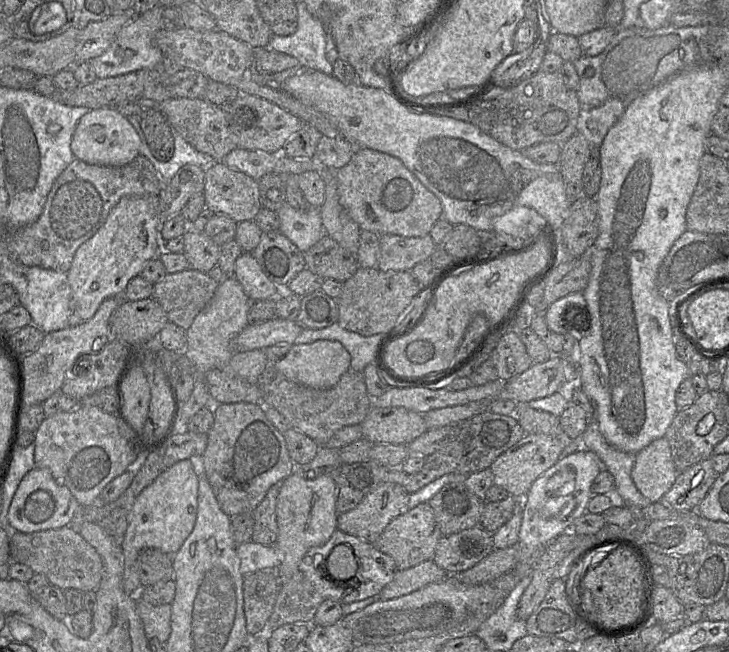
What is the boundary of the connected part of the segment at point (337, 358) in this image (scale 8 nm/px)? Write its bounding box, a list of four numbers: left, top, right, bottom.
[275,340,350,389]

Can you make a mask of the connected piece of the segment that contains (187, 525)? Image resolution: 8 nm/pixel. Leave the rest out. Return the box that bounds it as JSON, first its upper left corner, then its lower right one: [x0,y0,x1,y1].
[121,460,198,596]

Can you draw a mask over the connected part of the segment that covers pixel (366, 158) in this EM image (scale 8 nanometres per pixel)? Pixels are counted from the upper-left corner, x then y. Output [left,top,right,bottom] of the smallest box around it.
[335,147,442,237]

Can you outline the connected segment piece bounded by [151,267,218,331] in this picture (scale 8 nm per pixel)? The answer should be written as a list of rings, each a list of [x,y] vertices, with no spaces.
[[[188,267],[180,272],[167,273],[160,281],[153,285],[151,297],[164,310],[168,321],[186,331],[190,328],[195,317],[211,300],[217,286],[218,283],[207,273]]]

